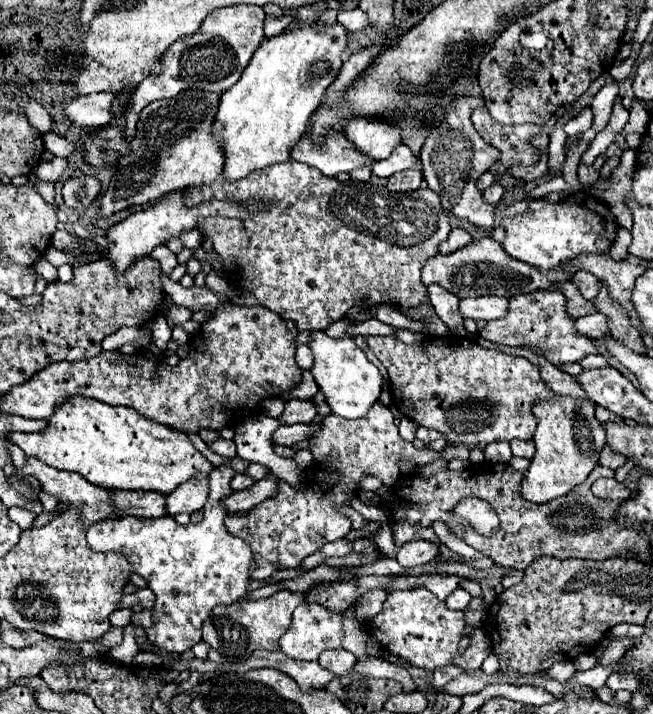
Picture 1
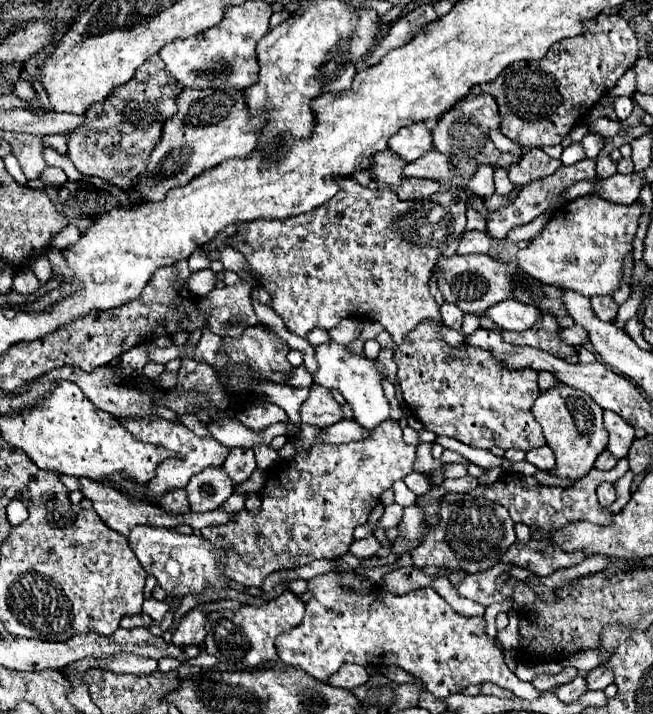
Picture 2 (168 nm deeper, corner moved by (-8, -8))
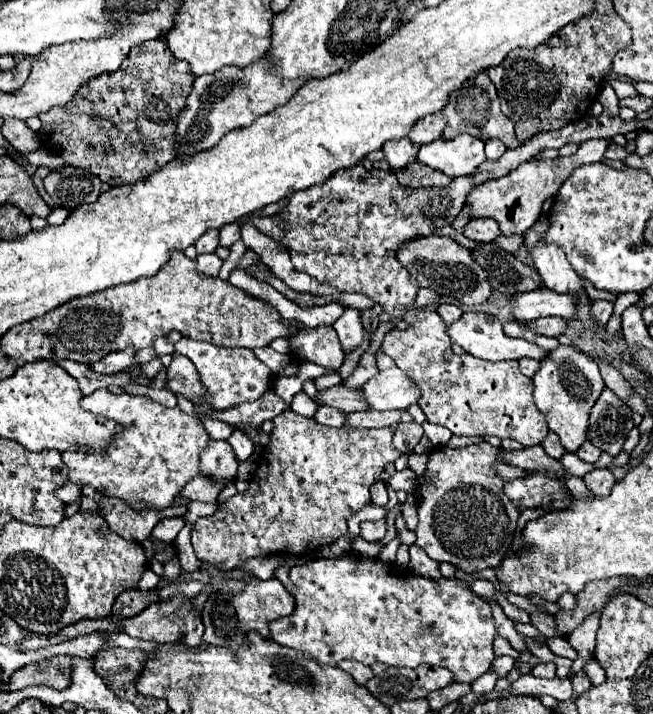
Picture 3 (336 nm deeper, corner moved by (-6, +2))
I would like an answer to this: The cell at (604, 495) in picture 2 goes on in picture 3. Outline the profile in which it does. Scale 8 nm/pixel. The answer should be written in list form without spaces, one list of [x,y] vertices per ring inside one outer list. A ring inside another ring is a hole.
[[[599,468],[591,470],[589,474],[583,476],[583,480],[585,480],[585,486],[587,486],[595,496],[609,496],[611,488],[615,486],[615,476],[613,476],[613,472],[607,470],[607,468],[603,468],[603,470],[599,470]]]

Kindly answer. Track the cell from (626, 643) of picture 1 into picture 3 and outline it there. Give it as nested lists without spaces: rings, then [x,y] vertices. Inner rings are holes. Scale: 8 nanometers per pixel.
[[[579,670],[573,678],[571,678],[571,682],[573,682],[573,690],[575,690],[575,696],[579,696],[579,694],[583,694],[589,686],[591,686],[591,680],[589,680],[589,676],[583,672],[583,670]]]

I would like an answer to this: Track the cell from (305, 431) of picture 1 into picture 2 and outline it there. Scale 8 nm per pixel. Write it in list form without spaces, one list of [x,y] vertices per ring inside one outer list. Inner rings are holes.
[[[341,420],[321,432],[323,442],[327,444],[341,444],[341,442],[359,442],[369,436],[369,430],[361,424],[355,424],[355,420]]]

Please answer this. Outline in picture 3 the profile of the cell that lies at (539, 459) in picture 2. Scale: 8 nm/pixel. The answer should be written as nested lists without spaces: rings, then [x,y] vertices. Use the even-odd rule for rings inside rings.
[[[549,432],[549,434],[545,436],[545,440],[541,442],[541,446],[543,446],[545,454],[551,456],[551,458],[557,458],[557,460],[559,460],[559,458],[565,454],[565,448],[561,446],[557,434],[553,434],[553,432]]]

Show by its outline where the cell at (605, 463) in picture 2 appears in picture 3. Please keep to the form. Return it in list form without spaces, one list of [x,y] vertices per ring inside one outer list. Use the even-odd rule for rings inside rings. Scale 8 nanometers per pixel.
[[[585,442],[585,444],[577,450],[577,456],[579,456],[581,460],[589,462],[589,464],[595,464],[595,462],[599,460],[599,456],[601,456],[601,450],[599,450],[597,446],[593,446],[591,442]]]

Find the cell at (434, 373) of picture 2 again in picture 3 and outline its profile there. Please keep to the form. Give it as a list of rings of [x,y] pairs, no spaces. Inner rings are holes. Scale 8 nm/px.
[[[419,310],[415,314],[415,322],[405,330],[391,328],[381,344],[381,350],[393,358],[393,362],[413,380],[413,384],[421,390],[417,404],[425,412],[431,424],[439,424],[449,428],[457,436],[497,436],[497,438],[513,438],[523,446],[537,446],[541,438],[549,432],[545,416],[533,404],[533,380],[521,374],[519,362],[485,362],[473,358],[471,354],[457,356],[451,350],[451,340],[447,336],[447,324],[435,310]]]

